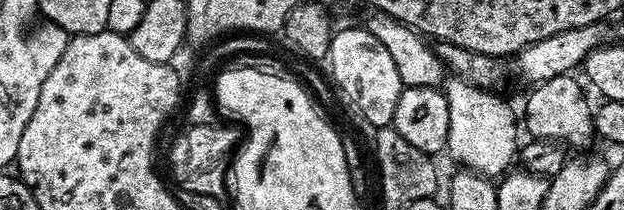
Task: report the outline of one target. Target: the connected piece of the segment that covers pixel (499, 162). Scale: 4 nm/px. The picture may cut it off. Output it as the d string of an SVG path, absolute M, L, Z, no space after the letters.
M461 80L447 81L444 93L448 100L448 154L459 162L459 167L473 170L491 180L505 175L515 165L520 149L520 122L514 119L513 108L504 99L497 98L497 93Z

